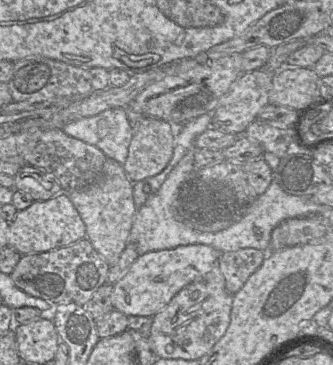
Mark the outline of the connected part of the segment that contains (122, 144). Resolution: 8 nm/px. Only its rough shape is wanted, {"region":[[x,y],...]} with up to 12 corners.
{"region":[[125,108],[62,130],[122,166],[134,135]]}

